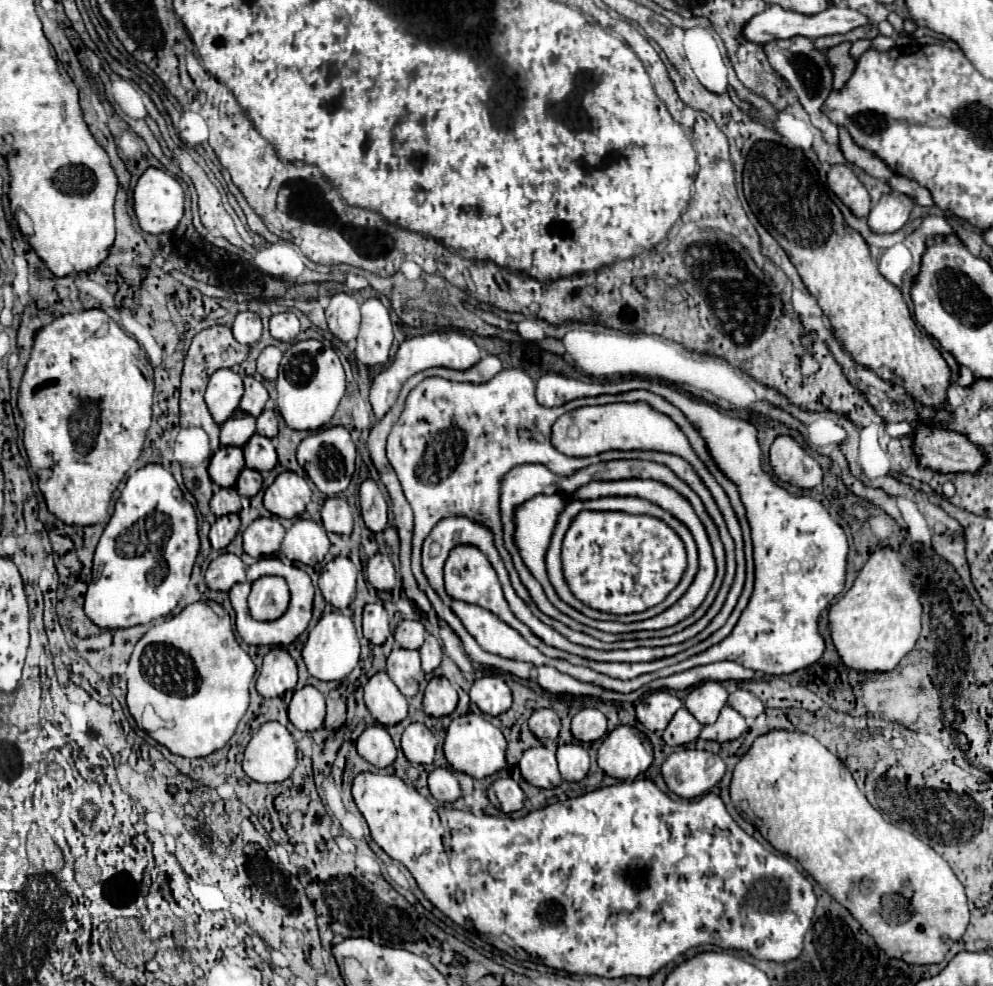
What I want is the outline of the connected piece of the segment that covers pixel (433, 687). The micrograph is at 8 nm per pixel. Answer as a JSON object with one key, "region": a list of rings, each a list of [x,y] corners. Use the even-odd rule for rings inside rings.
{"region":[[[434,677],[424,691],[424,713],[432,717],[450,715],[456,709],[458,695],[446,677]]]}

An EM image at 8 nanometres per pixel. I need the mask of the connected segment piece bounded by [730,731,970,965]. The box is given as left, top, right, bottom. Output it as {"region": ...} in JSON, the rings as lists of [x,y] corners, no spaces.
{"region":[[[770,731],[762,737],[758,737],[752,743],[752,747],[748,749],[748,753],[734,767],[734,777],[732,777],[732,783],[730,783],[730,797],[732,797],[732,805],[740,811],[740,815],[746,821],[750,821],[776,851],[786,853],[792,859],[800,861],[800,865],[816,879],[816,883],[852,913],[852,917],[866,929],[866,933],[876,941],[876,945],[880,949],[884,949],[884,953],[888,957],[896,957],[896,959],[902,959],[902,961],[912,963],[912,965],[940,963],[944,959],[944,955],[948,953],[948,949],[952,947],[952,943],[958,941],[964,935],[964,931],[968,927],[968,919],[970,919],[970,909],[968,909],[968,899],[966,899],[964,887],[958,881],[958,877],[954,875],[954,871],[950,869],[950,865],[930,845],[922,843],[912,833],[902,831],[902,829],[894,827],[892,823],[886,823],[886,819],[880,815],[880,811],[876,811],[868,803],[864,793],[858,789],[856,779],[850,773],[850,769],[832,751],[828,751],[818,739],[814,739],[812,735],[802,733],[802,731]]]}

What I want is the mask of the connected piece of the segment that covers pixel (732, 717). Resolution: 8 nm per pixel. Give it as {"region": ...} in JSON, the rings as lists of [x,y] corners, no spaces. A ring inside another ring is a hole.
{"region":[[[726,705],[720,711],[718,721],[712,723],[712,725],[706,725],[702,729],[700,737],[710,739],[710,741],[732,741],[732,739],[738,739],[744,731],[746,731],[744,717],[738,711],[734,711],[732,707]]]}

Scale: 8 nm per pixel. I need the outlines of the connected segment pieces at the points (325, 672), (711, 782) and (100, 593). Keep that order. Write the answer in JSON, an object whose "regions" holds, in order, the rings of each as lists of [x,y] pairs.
{"regions":[[[[334,611],[322,613],[318,623],[308,633],[308,639],[302,649],[302,657],[304,657],[304,663],[312,677],[322,679],[322,681],[344,679],[356,667],[356,663],[360,659],[360,639],[356,635],[352,617],[346,617],[346,615],[334,613]]],[[[682,749],[670,753],[662,765],[662,777],[672,793],[694,799],[708,793],[724,775],[724,761],[700,749]]],[[[146,465],[134,471],[128,477],[114,505],[114,513],[98,541],[92,569],[92,573],[98,575],[88,585],[84,597],[84,613],[94,625],[102,629],[128,629],[134,625],[144,625],[154,619],[166,617],[168,613],[172,613],[172,609],[186,593],[198,549],[200,541],[198,541],[196,513],[192,505],[184,499],[172,473],[166,471],[162,465]]]]}

